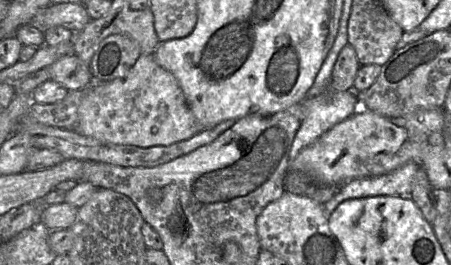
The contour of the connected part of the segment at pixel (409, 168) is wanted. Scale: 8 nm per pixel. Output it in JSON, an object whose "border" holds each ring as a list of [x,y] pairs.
{"border":[[[409,162],[381,176],[351,180],[343,184],[335,196],[323,204],[325,211],[331,214],[338,204],[348,199],[392,195],[410,197],[412,179],[419,169],[416,163]]]}

